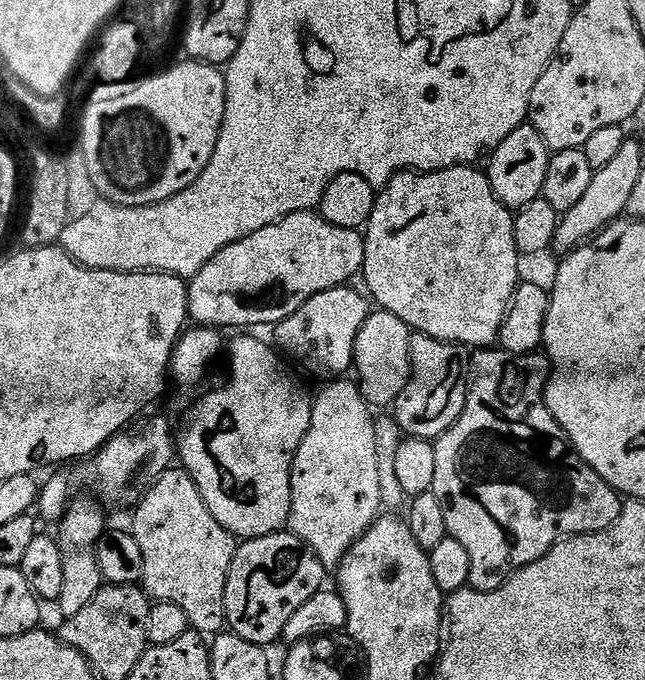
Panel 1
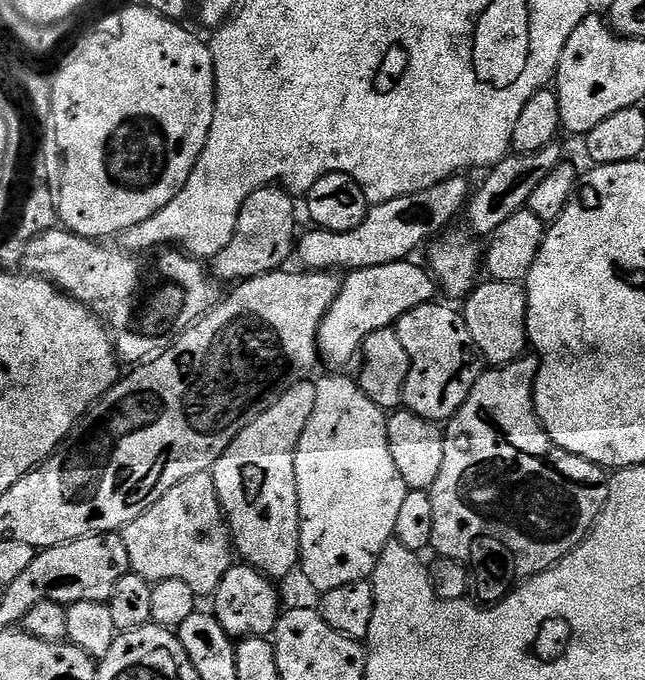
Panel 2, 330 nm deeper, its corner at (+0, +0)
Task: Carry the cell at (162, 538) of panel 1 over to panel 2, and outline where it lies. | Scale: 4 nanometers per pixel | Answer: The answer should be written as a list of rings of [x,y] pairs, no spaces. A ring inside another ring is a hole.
[[[211,471],[190,474],[190,478],[178,482],[178,486],[170,486],[170,490],[166,490],[158,502],[151,504],[142,515],[134,518],[134,522],[123,528],[122,535],[131,571],[149,582],[178,578],[178,582],[186,582],[186,586],[190,586],[190,590],[194,590],[200,598],[215,594],[222,578],[234,563],[232,534],[228,531],[228,522],[220,506]]]

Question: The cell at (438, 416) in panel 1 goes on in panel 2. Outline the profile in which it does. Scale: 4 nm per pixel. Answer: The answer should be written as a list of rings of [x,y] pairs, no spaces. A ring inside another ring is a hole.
[[[438,303],[422,304],[402,314],[394,327],[408,355],[403,407],[427,420],[447,422],[466,402],[480,377],[482,360],[463,315],[448,304]]]

